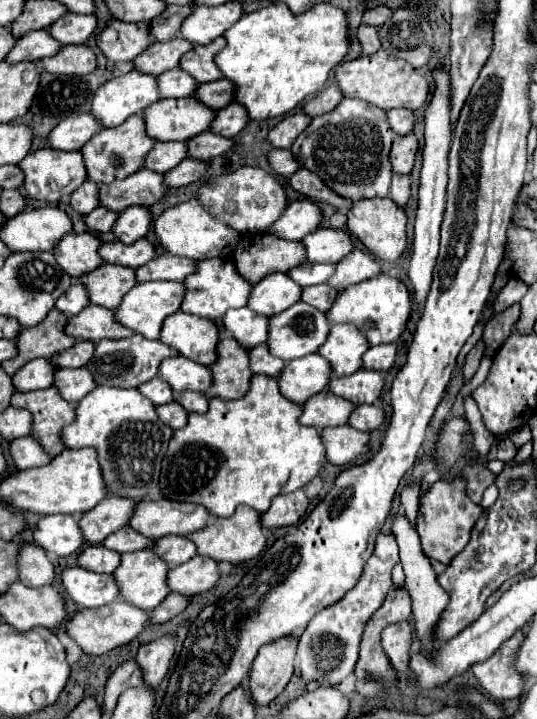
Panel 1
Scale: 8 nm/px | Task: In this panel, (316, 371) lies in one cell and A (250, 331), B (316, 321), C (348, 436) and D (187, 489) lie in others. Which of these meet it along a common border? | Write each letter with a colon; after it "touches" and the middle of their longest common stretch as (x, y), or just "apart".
A: apart
B: touches (300, 357)
C: apart
D: touches (283, 395)

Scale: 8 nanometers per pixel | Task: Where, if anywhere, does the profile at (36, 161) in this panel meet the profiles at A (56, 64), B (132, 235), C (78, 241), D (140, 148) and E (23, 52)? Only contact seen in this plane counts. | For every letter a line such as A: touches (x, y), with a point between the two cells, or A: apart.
A: apart
B: apart
C: apart
D: touches (83, 164)
E: apart

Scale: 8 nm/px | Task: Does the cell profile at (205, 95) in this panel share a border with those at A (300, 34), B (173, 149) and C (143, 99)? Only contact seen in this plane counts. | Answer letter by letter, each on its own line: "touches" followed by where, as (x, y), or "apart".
A: touches (230, 84)
B: apart
C: apart

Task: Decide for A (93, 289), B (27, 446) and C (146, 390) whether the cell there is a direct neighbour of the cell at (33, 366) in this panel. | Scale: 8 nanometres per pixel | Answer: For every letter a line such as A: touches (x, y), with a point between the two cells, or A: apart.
A: apart
B: apart
C: apart

